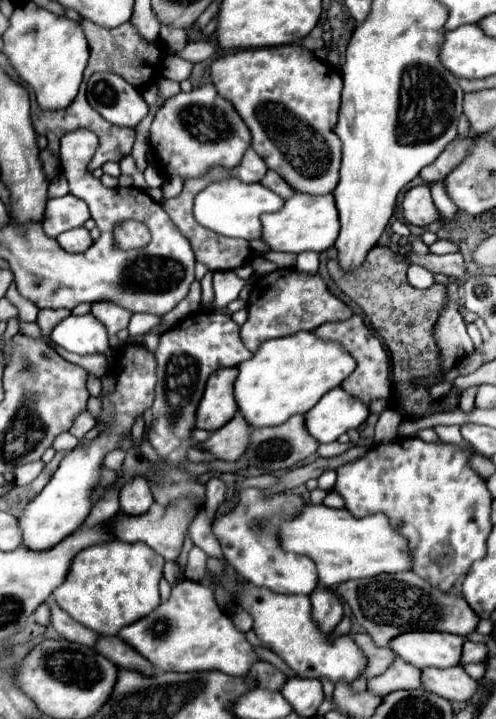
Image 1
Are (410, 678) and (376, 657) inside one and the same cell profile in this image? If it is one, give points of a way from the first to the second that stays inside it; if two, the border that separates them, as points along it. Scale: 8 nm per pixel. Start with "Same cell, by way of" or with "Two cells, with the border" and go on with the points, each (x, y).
Two cells, with the border (366, 689), (371, 678), (380, 676), (383, 672), (387, 671), (387, 668), (391, 667), (396, 655)

